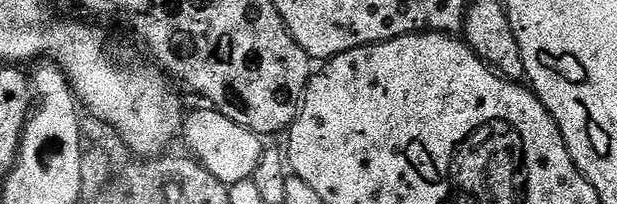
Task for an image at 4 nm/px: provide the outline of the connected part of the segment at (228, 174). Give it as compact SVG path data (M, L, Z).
M213 107L198 109L195 113L185 114L180 125L180 137L186 140L199 165L203 165L214 176L215 182L223 181L226 187L251 180L264 152L263 138L248 131L243 125L236 124Z

